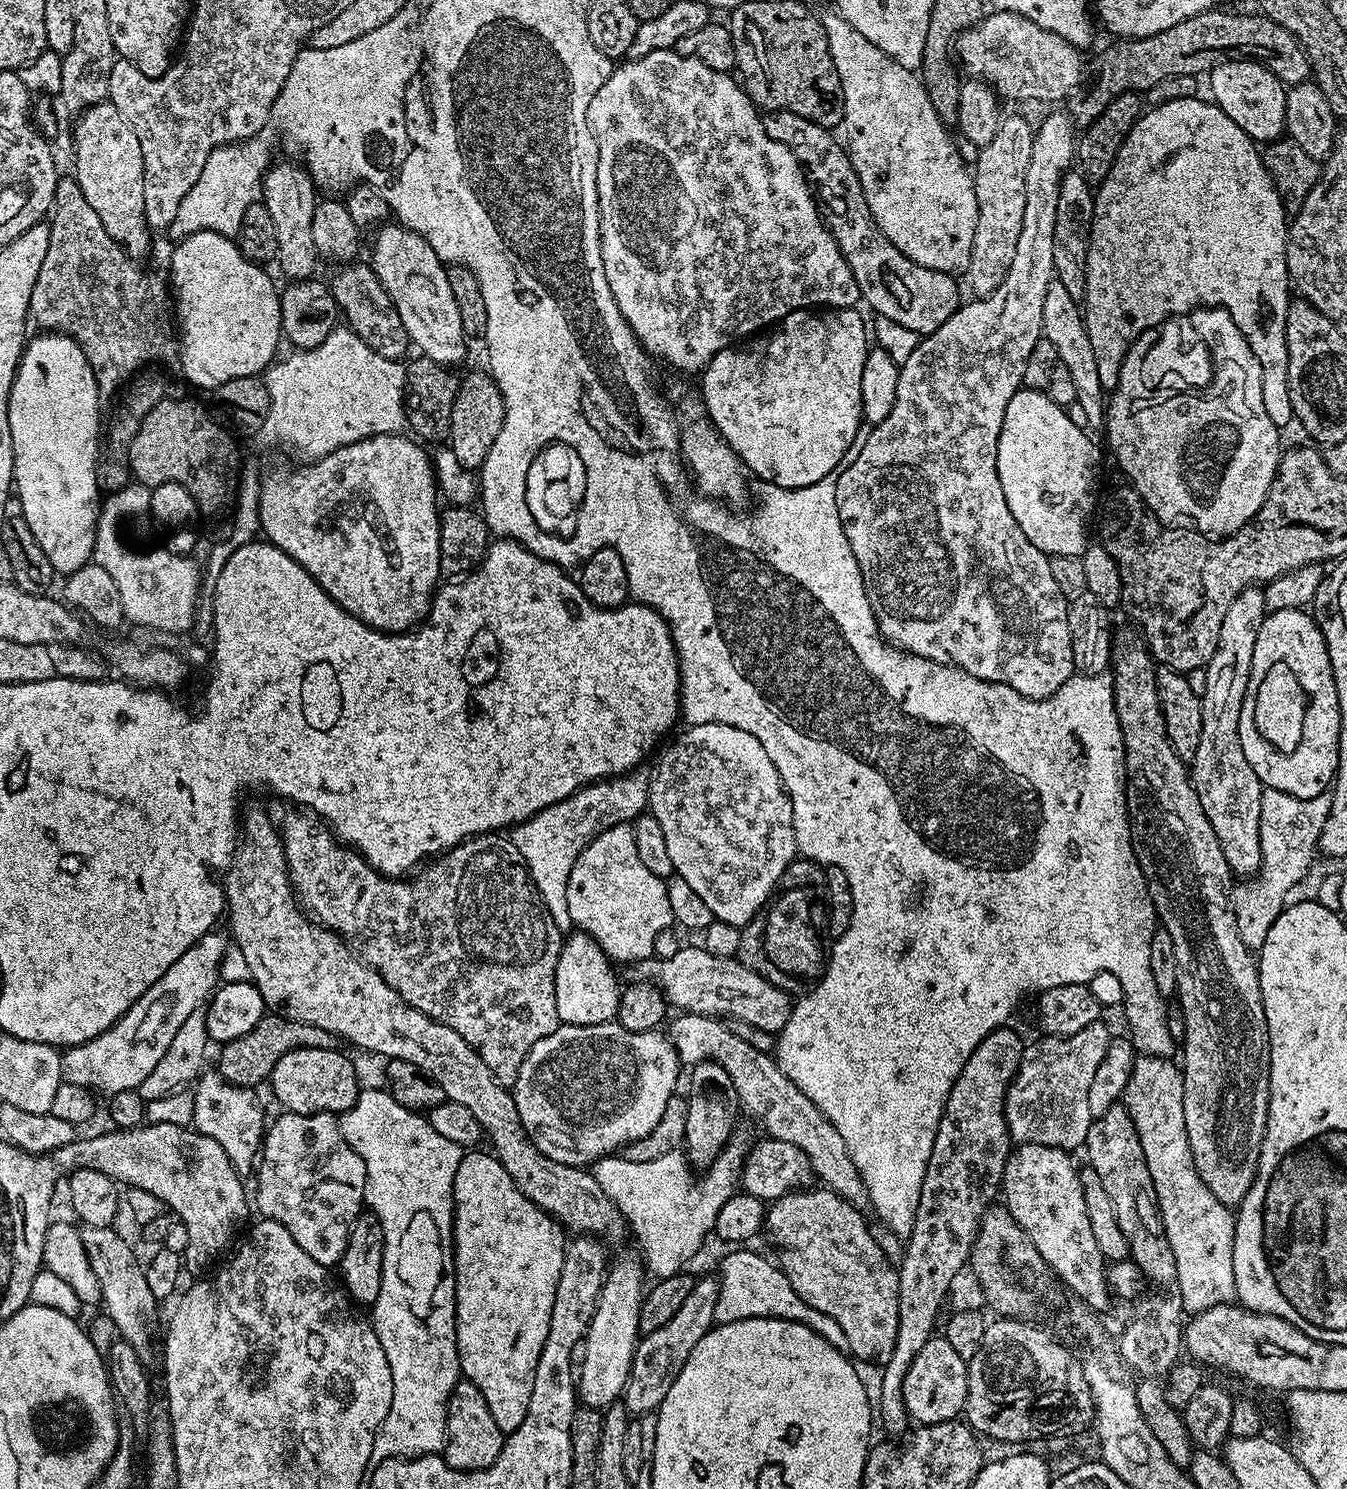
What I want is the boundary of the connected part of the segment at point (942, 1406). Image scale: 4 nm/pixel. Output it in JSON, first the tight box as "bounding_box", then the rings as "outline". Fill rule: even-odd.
{"bounding_box":[904,1334,968,1426],"outline":[[[940,1334],[933,1335],[932,1339],[926,1342],[926,1347],[928,1354],[918,1354],[918,1358],[914,1358],[914,1362],[910,1362],[910,1370],[906,1370],[904,1379],[906,1410],[909,1417],[920,1426],[957,1419],[963,1413],[968,1393],[968,1361],[962,1358],[962,1354],[958,1354],[958,1350],[954,1350],[954,1346],[950,1346],[950,1342]]]}

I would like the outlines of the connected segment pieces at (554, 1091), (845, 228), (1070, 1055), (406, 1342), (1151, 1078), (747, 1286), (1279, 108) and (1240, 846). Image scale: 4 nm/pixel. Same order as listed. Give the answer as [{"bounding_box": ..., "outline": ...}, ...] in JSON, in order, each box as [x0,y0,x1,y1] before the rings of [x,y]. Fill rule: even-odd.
[{"bounding_box":[510,1022,680,1166],"outline":[[[617,1022],[560,1024],[526,1054],[510,1091],[526,1134],[546,1158],[563,1164],[591,1166],[604,1156],[619,1153],[636,1139],[646,1137],[658,1126],[666,1102],[677,1091],[680,1070],[680,1056],[663,1031],[634,1033]]]},{"bounding_box":[763,112,960,338],"outline":[[[768,112],[763,121],[766,134],[785,144],[804,169],[807,183],[814,189],[824,224],[834,242],[838,242],[838,250],[842,250],[842,258],[846,258],[846,266],[850,266],[850,274],[854,274],[858,282],[861,301],[865,305],[868,303],[876,316],[890,318],[890,322],[898,322],[898,326],[914,330],[921,338],[938,330],[938,326],[942,326],[942,322],[946,322],[946,318],[960,307],[960,288],[949,273],[910,262],[898,246],[881,234],[870,214],[870,206],[866,206],[866,194],[862,194],[862,182],[858,182],[847,147],[839,139],[836,141],[829,129],[798,114]]]},{"bounding_box":[1004,1020,1112,1152],"outline":[[[1102,1020],[1090,1023],[1077,1034],[1070,1036],[1046,1034],[1039,1037],[1040,1040],[1025,1045],[1022,1062],[1019,1063],[1015,1078],[1007,1088],[1007,1096],[1004,1099],[1004,1117],[1007,1120],[1009,1137],[1015,1143],[1054,1146],[1067,1152],[1074,1152],[1074,1149],[1083,1147],[1094,1119],[1090,1114],[1091,1080],[1106,1056],[1112,1039],[1112,1033],[1104,1023]]]},{"bounding_box":[339,1087,462,1469],"outline":[[[365,1087],[360,1093],[360,1097],[356,1099],[356,1104],[350,1110],[339,1113],[340,1129],[346,1138],[348,1145],[355,1150],[358,1158],[367,1159],[367,1151],[364,1148],[372,1148],[372,1160],[370,1156],[370,1199],[367,1201],[366,1208],[371,1215],[375,1216],[384,1232],[384,1263],[381,1270],[381,1289],[378,1290],[378,1298],[370,1305],[370,1323],[374,1331],[378,1334],[378,1342],[382,1342],[382,1350],[386,1350],[386,1362],[390,1362],[390,1374],[394,1378],[394,1398],[390,1406],[390,1414],[386,1414],[384,1422],[381,1424],[376,1441],[374,1442],[374,1450],[370,1454],[369,1469],[377,1468],[384,1460],[394,1460],[397,1458],[411,1458],[413,1456],[434,1456],[443,1453],[444,1441],[448,1439],[448,1399],[454,1390],[456,1383],[462,1379],[462,1352],[456,1343],[456,1299],[454,1291],[452,1291],[451,1265],[455,1260],[448,1260],[448,1249],[452,1247],[452,1191],[456,1185],[456,1175],[458,1174],[458,1166],[460,1165],[460,1157],[462,1149],[460,1145],[450,1142],[450,1138],[442,1138],[442,1134],[438,1134],[438,1130],[434,1130],[434,1126],[430,1126],[430,1122],[419,1111],[407,1108],[398,1103],[392,1096],[392,1093],[380,1088]],[[400,1196],[412,1196],[412,1212],[408,1212],[408,1208],[404,1208],[404,1220],[400,1220]],[[432,1220],[436,1220],[436,1224],[440,1224],[440,1232],[436,1232],[436,1240],[440,1240],[440,1244],[428,1244],[428,1240],[420,1240],[420,1248],[444,1248],[444,1252],[428,1252],[428,1256],[424,1256],[424,1252],[420,1252],[420,1256],[415,1256],[415,1260],[408,1260],[408,1248],[403,1248],[401,1251],[404,1257],[404,1264],[420,1264],[420,1268],[396,1268],[396,1264],[400,1264],[400,1260],[396,1260],[396,1248],[392,1248],[392,1240],[396,1240],[396,1236],[400,1236],[400,1228],[408,1228],[408,1224],[412,1224],[412,1228],[416,1228],[416,1224],[420,1224],[420,1228],[424,1228],[424,1224],[428,1224],[428,1228],[432,1228]]]},{"bounding_box":[1122,1055,1236,1314],"outline":[[[1137,1055],[1122,1103],[1138,1130],[1142,1154],[1146,1154],[1146,1166],[1150,1166],[1162,1226],[1170,1250],[1174,1250],[1176,1281],[1184,1312],[1197,1314],[1219,1304],[1231,1305],[1236,1300],[1236,1218],[1229,1205],[1218,1202],[1218,1198],[1210,1194],[1194,1166],[1190,1142],[1186,1138],[1184,1073],[1172,1062],[1163,1056]]]},{"bounding_box":[714,1252,850,1353],"outline":[[[732,1252],[721,1262],[718,1279],[720,1289],[718,1302],[714,1307],[714,1320],[717,1325],[758,1318],[793,1320],[816,1331],[840,1352],[850,1353],[850,1342],[846,1342],[846,1330],[838,1326],[833,1316],[822,1314],[822,1310],[814,1310],[814,1306],[798,1298],[798,1294],[794,1294],[794,1286],[790,1286],[790,1278],[786,1278],[779,1263],[772,1261],[771,1264],[766,1257],[759,1256],[756,1252]]]},{"bounding_box":[1208,60,1287,143],"outline":[[[1224,60],[1216,64],[1208,74],[1208,90],[1212,92],[1211,99],[1226,114],[1232,122],[1238,123],[1244,133],[1257,143],[1272,143],[1273,140],[1281,139],[1285,133],[1285,98],[1287,87],[1274,75],[1268,67],[1257,60]]]},{"bounding_box":[1190,769,1262,878],"outline":[[[1251,769],[1248,772],[1190,772],[1192,785],[1198,794],[1198,802],[1202,802],[1202,810],[1206,818],[1210,818],[1210,826],[1214,826],[1214,834],[1218,834],[1218,842],[1224,851],[1228,867],[1240,878],[1248,878],[1260,871],[1260,793],[1262,785],[1258,774]]]}]

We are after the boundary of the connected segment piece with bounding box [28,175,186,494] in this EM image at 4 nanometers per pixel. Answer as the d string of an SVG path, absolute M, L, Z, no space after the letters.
M61 175L56 181L56 196L52 199L48 229L50 230L50 250L46 250L46 258L42 261L42 266L38 270L38 278L34 282L34 290L30 294L28 315L31 323L35 327L36 324L40 327L37 329L51 330L64 336L73 336L75 338L78 346L82 346L82 350L94 370L94 378L98 382L98 390L100 391L103 407L105 409L120 408L120 420L112 420L109 424L107 421L106 431L102 436L100 455L96 457L96 481L101 493L116 492L119 488L125 488L130 482L128 447L134 438L134 434L138 434L142 414L153 408L159 400L165 399L165 397L179 397L183 393L180 391L186 388L186 381L180 370L180 349L178 347L178 336L174 331L174 316L170 311L170 292L166 287L165 281L163 284L154 273L143 272L140 269L141 265L133 260L131 256L128 256L126 250L122 246L118 246L118 242L114 242L114 238L110 238L110 234L106 234L106 226L102 226L101 220L98 219L98 214L94 214L93 208L90 207L90 202L86 202L86 194L82 194L78 182L71 175Z

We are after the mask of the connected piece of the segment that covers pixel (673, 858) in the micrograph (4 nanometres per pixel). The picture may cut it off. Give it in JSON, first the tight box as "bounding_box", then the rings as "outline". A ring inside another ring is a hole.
{"bounding_box":[648,724,797,926],"outline":[[[694,724],[683,729],[685,732],[665,750],[659,753],[660,761],[656,764],[656,773],[653,771],[648,785],[648,808],[650,815],[658,820],[662,826],[663,837],[666,838],[667,853],[670,854],[670,862],[675,868],[675,875],[681,876],[686,882],[690,882],[702,902],[710,906],[713,917],[722,922],[732,923],[737,926],[749,924],[757,919],[760,907],[767,905],[773,899],[772,891],[776,883],[784,876],[788,863],[797,859],[796,835],[794,834],[794,818],[792,817],[792,799],[788,797],[788,791],[780,781],[778,770],[774,770],[774,762],[770,760],[770,754],[762,747],[762,742],[754,738],[754,734],[746,734],[746,730],[738,730],[738,726],[726,726],[725,724]]]}

